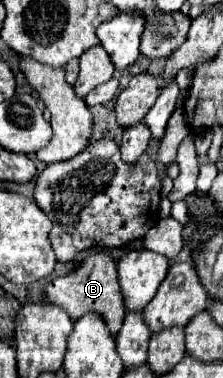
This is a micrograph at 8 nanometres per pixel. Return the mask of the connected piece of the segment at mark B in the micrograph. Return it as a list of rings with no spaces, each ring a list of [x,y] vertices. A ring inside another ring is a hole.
[[[96,250],[92,252],[86,262],[82,262],[82,266],[62,278],[54,278],[44,286],[44,296],[46,302],[52,302],[60,308],[64,308],[64,312],[70,316],[72,322],[80,320],[80,316],[94,312],[98,314],[112,336],[116,336],[120,332],[120,326],[124,322],[126,310],[124,310],[124,300],[120,294],[120,286],[118,286],[118,272],[116,272],[116,262],[112,260],[112,256],[104,250]]]

